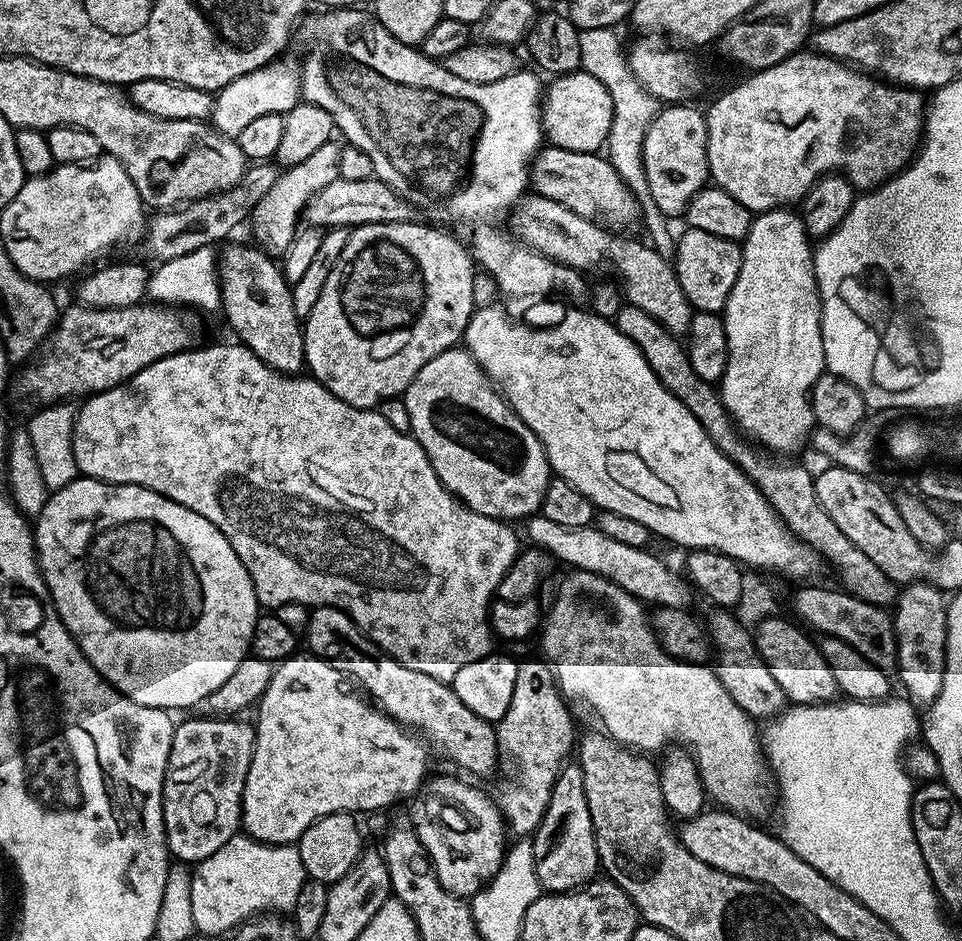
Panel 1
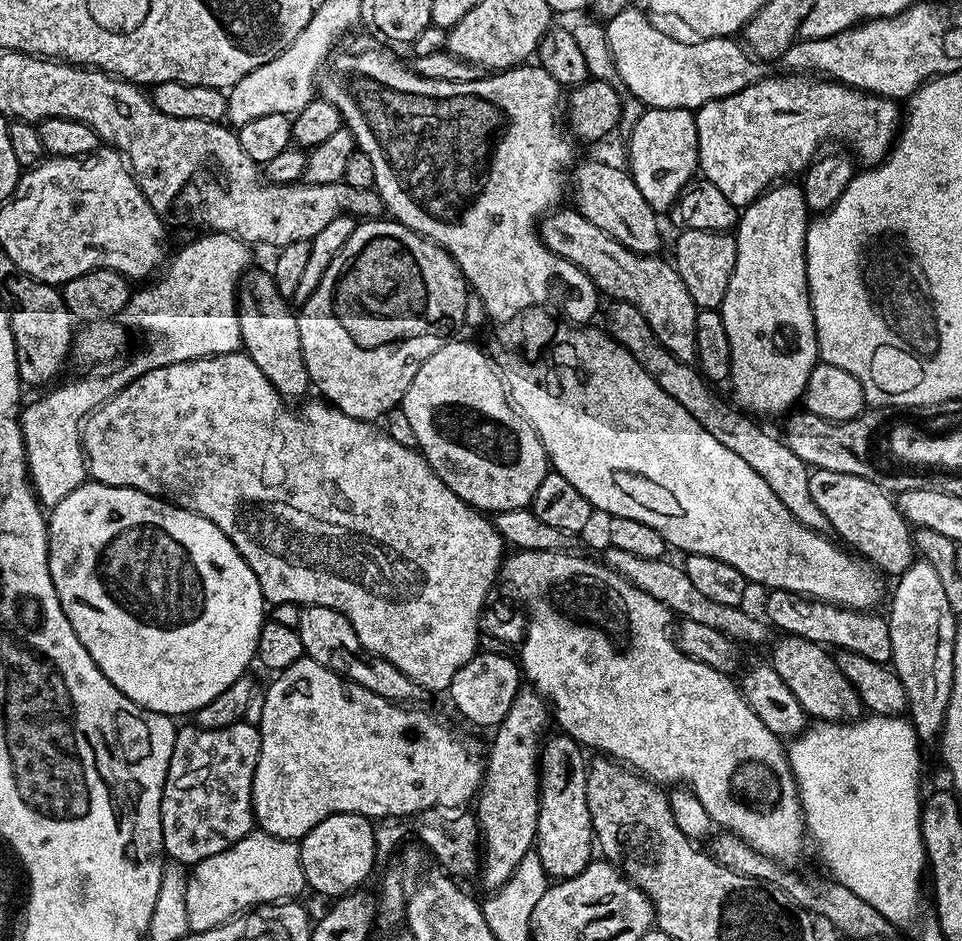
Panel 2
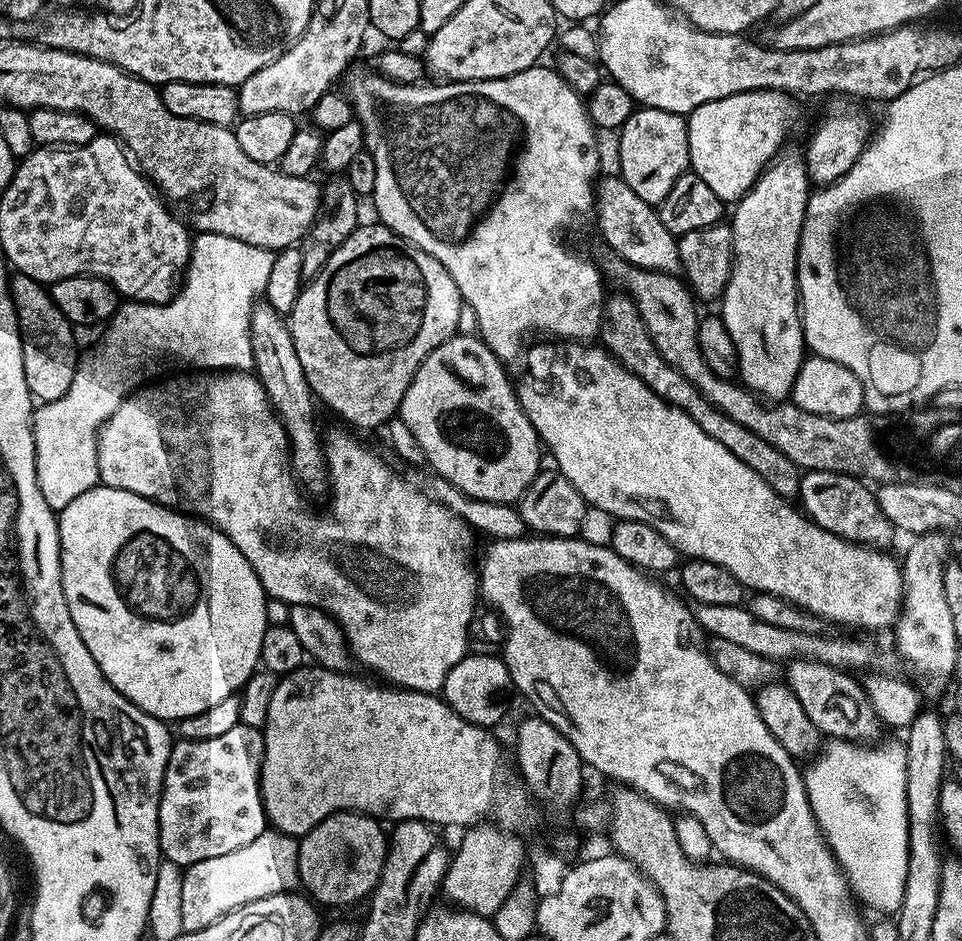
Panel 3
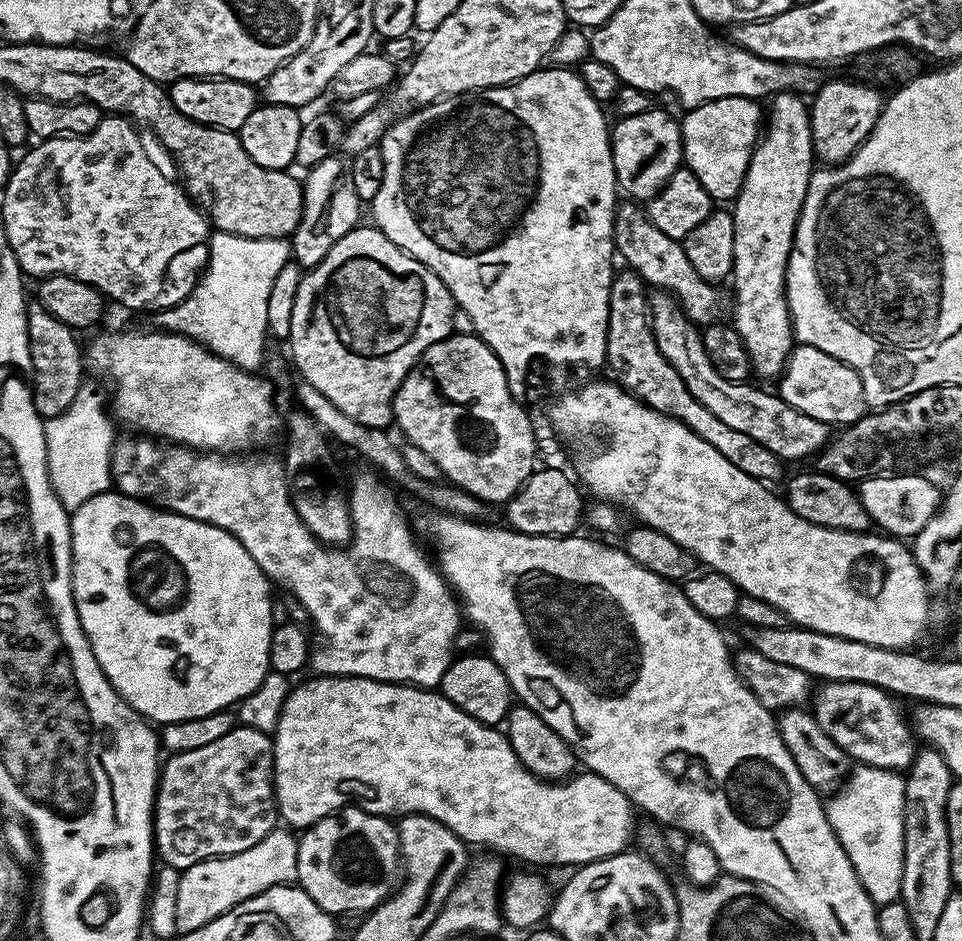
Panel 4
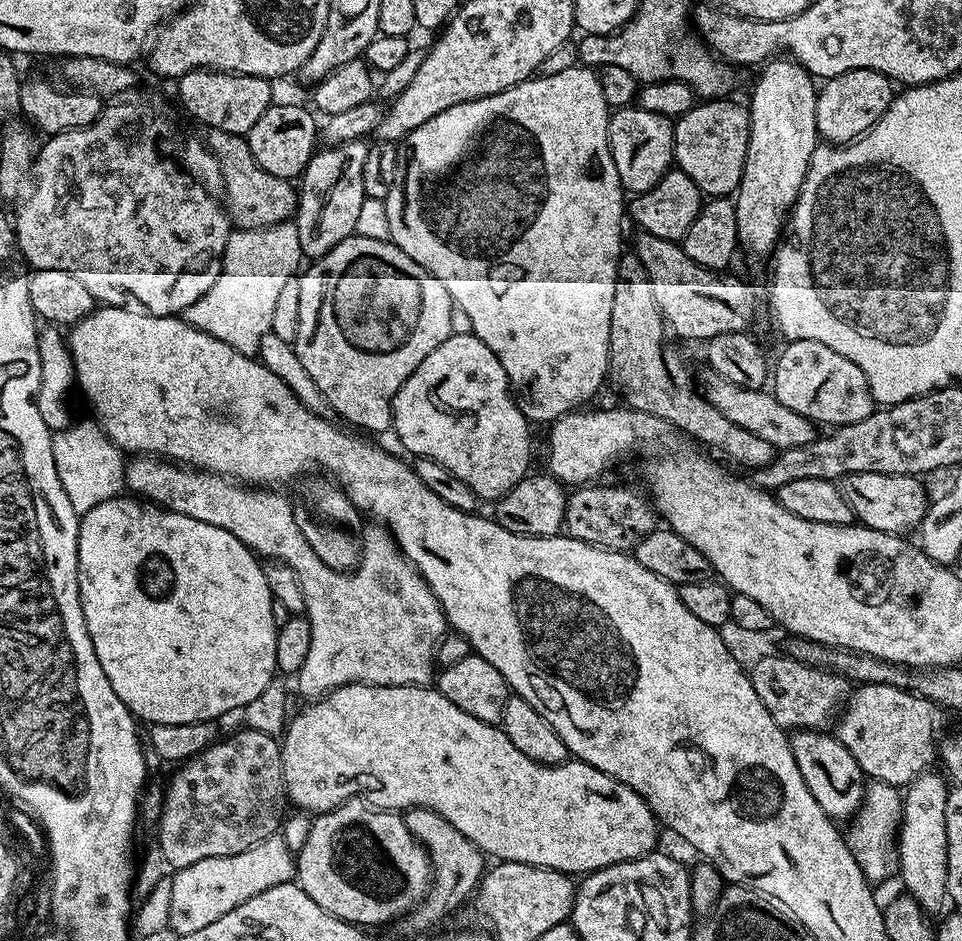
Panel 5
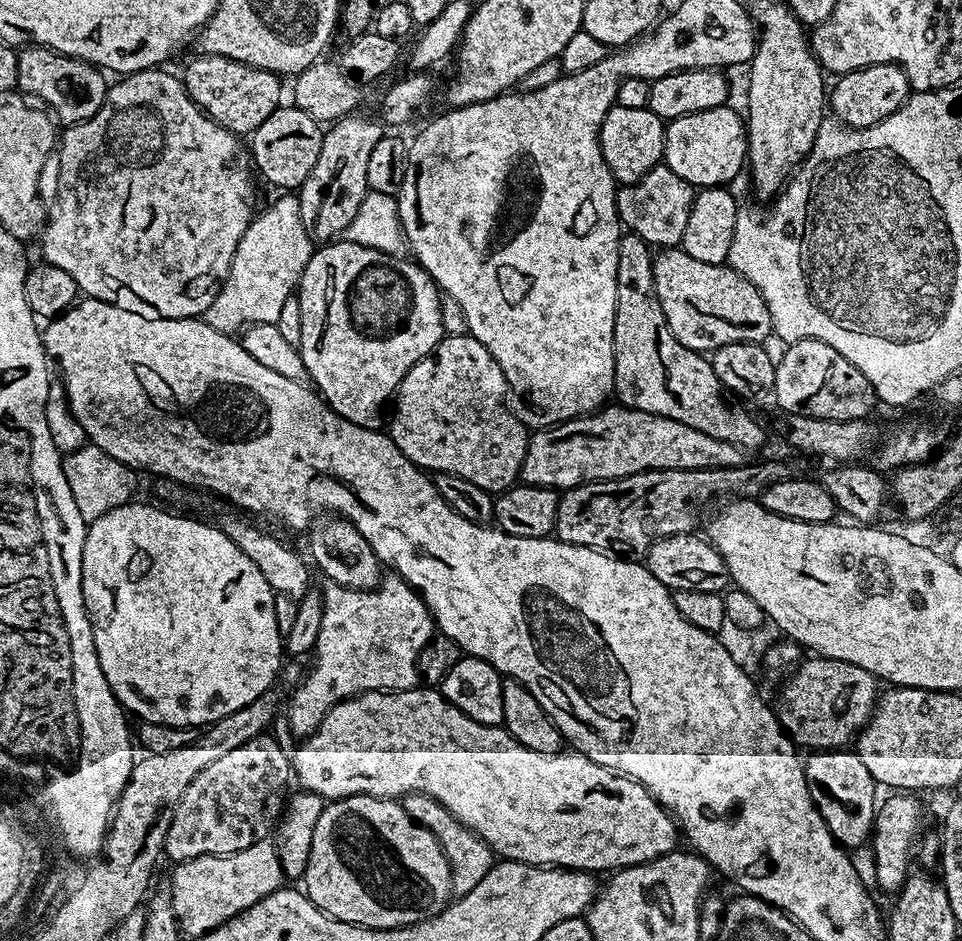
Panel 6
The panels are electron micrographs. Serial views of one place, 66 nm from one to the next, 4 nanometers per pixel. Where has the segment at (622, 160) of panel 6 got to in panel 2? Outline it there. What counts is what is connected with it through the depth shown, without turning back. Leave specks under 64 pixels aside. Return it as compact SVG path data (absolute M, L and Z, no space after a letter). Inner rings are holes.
M645 107L628 138L628 164L632 181L642 190L642 198L658 214L673 207L686 185L692 183L700 167L698 126L695 111L686 108Z

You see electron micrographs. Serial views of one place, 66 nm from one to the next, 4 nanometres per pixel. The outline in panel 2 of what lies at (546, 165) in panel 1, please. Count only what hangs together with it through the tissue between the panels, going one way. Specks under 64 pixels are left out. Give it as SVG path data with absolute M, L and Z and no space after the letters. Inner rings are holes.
M584 160L579 164L580 161L570 172L570 192L576 195L576 211L594 222L598 230L606 230L610 238L622 242L622 246L643 256L659 253L662 239L658 213L650 206L650 202L646 202L646 198L642 198L642 190L638 190L631 175L623 167L615 168L604 160Z

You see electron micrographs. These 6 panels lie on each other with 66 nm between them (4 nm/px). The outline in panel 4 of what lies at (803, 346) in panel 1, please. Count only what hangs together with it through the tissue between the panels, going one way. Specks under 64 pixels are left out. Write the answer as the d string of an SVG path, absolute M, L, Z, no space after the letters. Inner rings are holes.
M779 92L771 97L770 103L772 105L766 108L766 123L763 125L762 135L756 141L750 166L731 209L734 218L734 262L730 285L732 284L732 292L736 295L736 305L732 308L730 320L750 354L753 373L757 377L760 375L776 378L783 372L784 363L794 347L792 316L788 313L788 299L784 293L784 275L792 253L802 202L806 198L808 183L814 171L814 153L808 117L809 105L805 97L794 92Z

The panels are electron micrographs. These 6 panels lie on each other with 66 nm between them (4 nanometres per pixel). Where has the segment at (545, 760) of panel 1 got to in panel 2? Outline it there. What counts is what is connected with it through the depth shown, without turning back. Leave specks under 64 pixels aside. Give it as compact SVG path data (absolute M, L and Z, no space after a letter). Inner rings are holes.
M524 686L514 698L506 718L495 725L496 737L488 748L488 756L486 752L481 791L476 798L478 804L474 807L481 831L480 882L488 892L503 886L535 845L540 813L538 757L547 724L550 724L550 709L544 697L531 687Z

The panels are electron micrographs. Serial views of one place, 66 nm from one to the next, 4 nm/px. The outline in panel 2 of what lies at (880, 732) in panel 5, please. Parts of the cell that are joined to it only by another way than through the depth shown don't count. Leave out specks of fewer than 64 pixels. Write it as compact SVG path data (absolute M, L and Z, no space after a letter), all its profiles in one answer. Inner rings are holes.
M781 635L772 648L772 669L786 682L790 694L798 698L805 713L816 722L851 722L861 719L862 705L854 686L838 670L833 653L806 638Z

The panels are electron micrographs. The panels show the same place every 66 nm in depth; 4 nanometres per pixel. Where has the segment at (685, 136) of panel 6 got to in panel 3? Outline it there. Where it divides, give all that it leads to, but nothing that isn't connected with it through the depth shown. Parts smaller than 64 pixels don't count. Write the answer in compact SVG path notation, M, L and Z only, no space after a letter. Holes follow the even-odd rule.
M750 90L698 106L686 117L691 171L702 178L725 205L735 205L785 147L784 139L800 120L800 108L796 104L799 103L786 92Z

